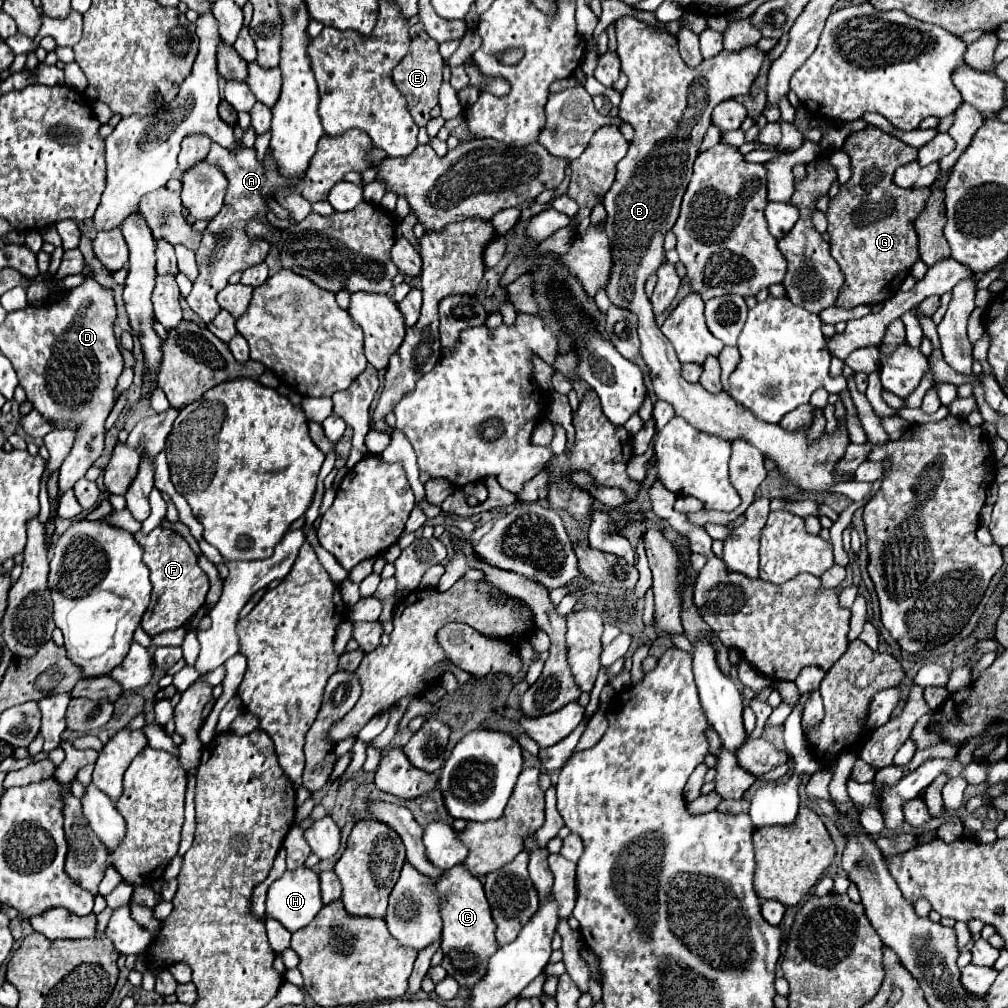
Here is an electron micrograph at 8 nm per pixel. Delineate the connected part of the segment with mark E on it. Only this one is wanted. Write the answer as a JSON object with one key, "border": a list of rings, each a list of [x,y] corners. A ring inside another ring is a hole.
{"border":[[[420,23],[410,27],[410,49],[406,57],[400,61],[400,65],[392,71],[394,87],[406,97],[410,115],[418,123],[418,127],[424,127],[430,119],[432,107],[438,105],[438,89],[442,83],[442,57],[438,53],[438,43],[424,31]]]}

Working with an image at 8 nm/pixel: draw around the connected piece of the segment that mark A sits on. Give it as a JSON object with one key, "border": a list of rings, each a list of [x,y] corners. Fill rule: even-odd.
{"border":[[[236,139],[236,149],[222,149],[220,145],[212,145],[206,161],[210,165],[218,165],[222,173],[226,173],[228,179],[228,191],[224,197],[222,211],[208,223],[204,235],[202,235],[202,247],[196,251],[198,261],[198,277],[192,283],[192,291],[186,297],[188,307],[198,313],[206,323],[214,319],[214,315],[220,311],[220,305],[216,303],[216,293],[228,285],[228,277],[236,271],[244,271],[250,265],[258,265],[266,259],[270,243],[268,241],[250,241],[246,237],[246,225],[254,221],[254,217],[262,217],[262,221],[268,221],[270,201],[274,199],[276,189],[296,189],[294,185],[288,185],[284,177],[274,169],[274,157],[270,157],[270,149],[264,157],[264,161],[258,161],[256,149],[248,149],[242,145],[242,141]]]}

